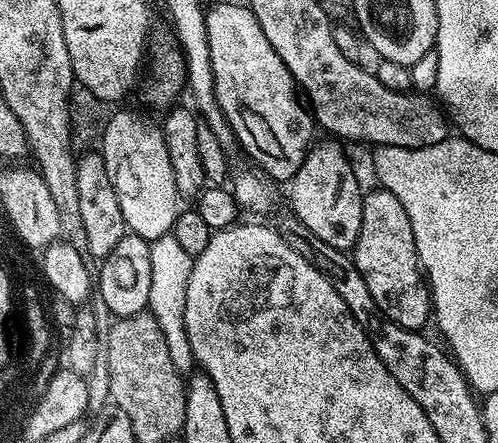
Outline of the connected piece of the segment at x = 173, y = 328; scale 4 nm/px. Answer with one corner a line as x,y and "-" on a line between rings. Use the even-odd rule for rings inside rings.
173,235
158,238
150,244
150,299
147,312
154,315
162,335
166,335
170,359
181,375
191,374
196,362
190,351
190,339
186,339
186,283
190,283
193,260

